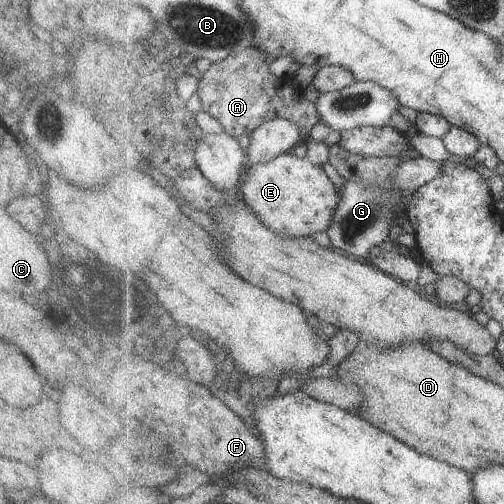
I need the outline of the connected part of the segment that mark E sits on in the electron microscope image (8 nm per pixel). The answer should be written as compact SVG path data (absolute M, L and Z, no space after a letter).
M289 153L283 154L267 164L248 166L247 173L241 182L243 199L252 207L268 228L285 237L311 237L317 232L327 232L334 222L334 215L342 200L340 192L335 190L335 184L325 174L325 170L313 164L307 158L297 158Z

